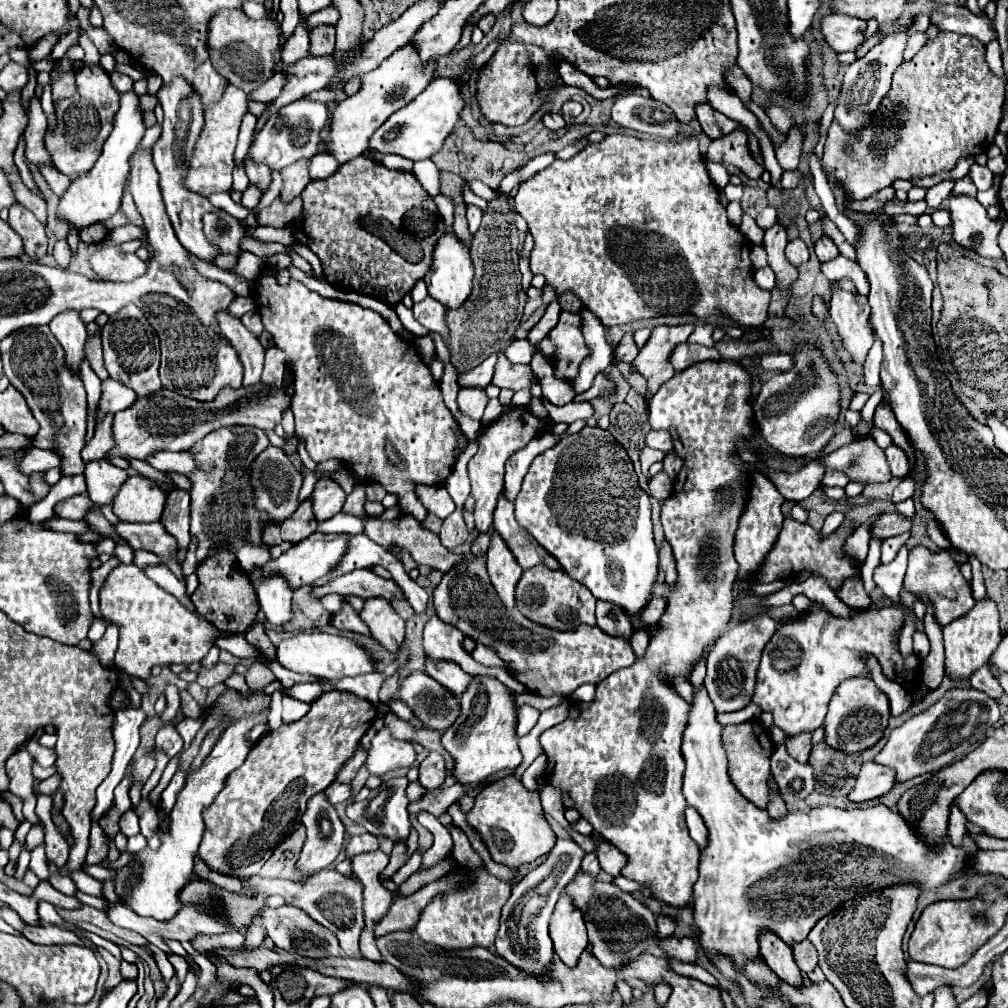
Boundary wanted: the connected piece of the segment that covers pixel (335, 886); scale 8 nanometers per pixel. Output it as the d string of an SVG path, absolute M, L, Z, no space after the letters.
M324 869L322 873L316 873L298 883L286 881L286 879L264 879L258 875L250 877L248 881L250 881L252 889L258 889L264 895L282 895L286 899L286 903L304 909L314 921L318 921L320 925L324 925L336 933L340 947L344 949L344 953L348 957L360 957L358 939L364 929L364 909L362 909L362 883L354 875L346 877L338 871Z

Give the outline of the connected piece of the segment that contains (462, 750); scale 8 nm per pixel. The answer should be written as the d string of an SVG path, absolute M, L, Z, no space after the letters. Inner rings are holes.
M474 677L472 685L460 697L460 717L442 733L442 745L454 759L450 775L466 789L466 795L454 803L462 813L468 813L488 777L502 769L516 769L522 763L516 737L516 705L510 689L494 677Z

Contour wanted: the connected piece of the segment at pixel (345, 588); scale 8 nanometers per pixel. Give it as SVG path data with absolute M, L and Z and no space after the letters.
M356 569L352 573L346 573L324 587L312 587L316 597L324 597L328 593L338 593L338 595L358 595L364 599L370 597L384 597L388 603L396 599L406 599L404 591L396 585L394 579L382 579L370 569Z

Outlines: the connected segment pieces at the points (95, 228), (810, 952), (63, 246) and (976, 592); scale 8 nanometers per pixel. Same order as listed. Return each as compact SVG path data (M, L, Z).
M96 223L96 225L90 225L90 227L82 229L82 231L80 231L80 239L82 239L84 243L88 243L88 245L96 245L96 243L104 241L104 239L108 237L108 233L110 233L110 231L108 231L102 223Z
M802 941L800 945L794 945L794 959L802 969L802 973L810 973L818 965L818 955L810 941Z
M58 241L58 243L54 245L52 255L54 255L58 267L62 267L62 269L68 267L68 263L70 263L70 247L68 247L66 241Z
M970 557L970 565L972 565L972 573L974 573L974 581L972 581L972 595L976 597L976 601L986 599L986 587L984 587L984 577L982 577L982 569L980 569L980 561L976 557Z

